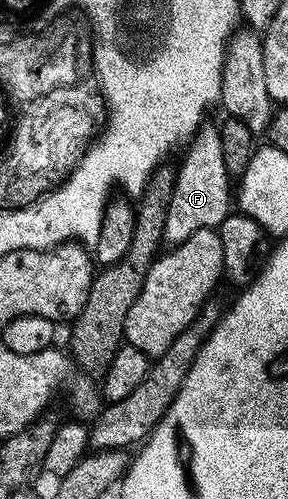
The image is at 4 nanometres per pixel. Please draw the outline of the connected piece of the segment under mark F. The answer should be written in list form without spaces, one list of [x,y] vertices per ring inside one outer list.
[[[210,122],[200,125],[188,147],[182,164],[178,165],[174,190],[167,203],[163,236],[171,246],[180,244],[199,229],[218,229],[233,208],[233,192],[229,190],[231,175],[225,169],[218,127]]]

